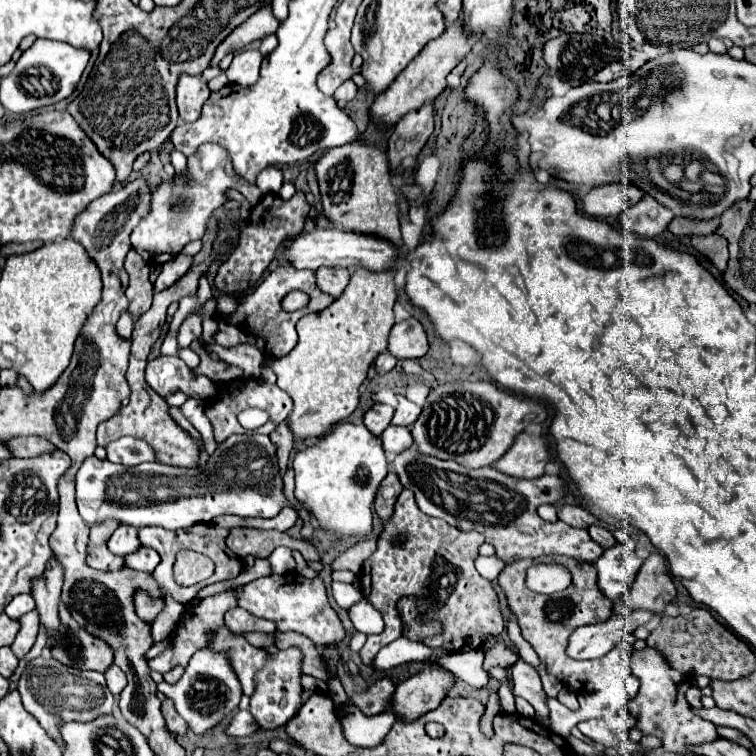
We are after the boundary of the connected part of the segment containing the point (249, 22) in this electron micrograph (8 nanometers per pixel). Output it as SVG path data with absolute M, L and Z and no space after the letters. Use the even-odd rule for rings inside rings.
M272 5L262 7L252 17L248 17L240 27L236 27L236 31L232 31L232 35L228 35L228 39L224 39L224 43L220 43L220 47L216 49L216 55L212 57L212 65L220 63L228 53L240 51L242 47L250 45L252 41L264 39L264 37L276 33L278 25L280 25L280 21L274 17Z

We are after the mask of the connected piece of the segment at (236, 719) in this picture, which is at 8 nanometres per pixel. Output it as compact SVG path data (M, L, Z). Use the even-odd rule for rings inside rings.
M238 711L230 719L230 723L226 725L226 731L224 733L230 735L230 737L248 737L254 731L256 731L256 723L254 723L250 711Z

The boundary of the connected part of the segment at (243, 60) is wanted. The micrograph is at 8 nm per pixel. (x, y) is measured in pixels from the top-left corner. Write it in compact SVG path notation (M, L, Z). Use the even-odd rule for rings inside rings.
M240 51L238 55L234 55L234 61L230 65L230 69L226 71L228 81L236 83L236 85L252 85L256 83L258 71L260 71L260 63L262 63L262 53L260 51Z

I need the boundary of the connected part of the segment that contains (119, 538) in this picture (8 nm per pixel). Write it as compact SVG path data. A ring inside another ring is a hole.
M120 525L112 539L108 541L108 549L120 557L130 555L132 551L140 549L140 539L138 539L138 527L132 525Z

